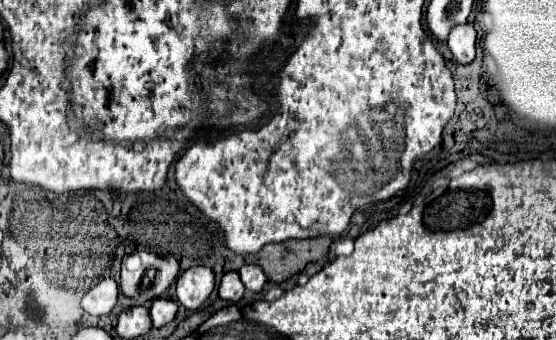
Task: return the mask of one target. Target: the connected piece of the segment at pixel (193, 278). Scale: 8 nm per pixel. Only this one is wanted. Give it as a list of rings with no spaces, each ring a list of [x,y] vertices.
[[[195,266],[185,270],[177,278],[177,298],[187,310],[197,310],[213,292],[215,288],[215,276],[211,286],[211,268]]]

